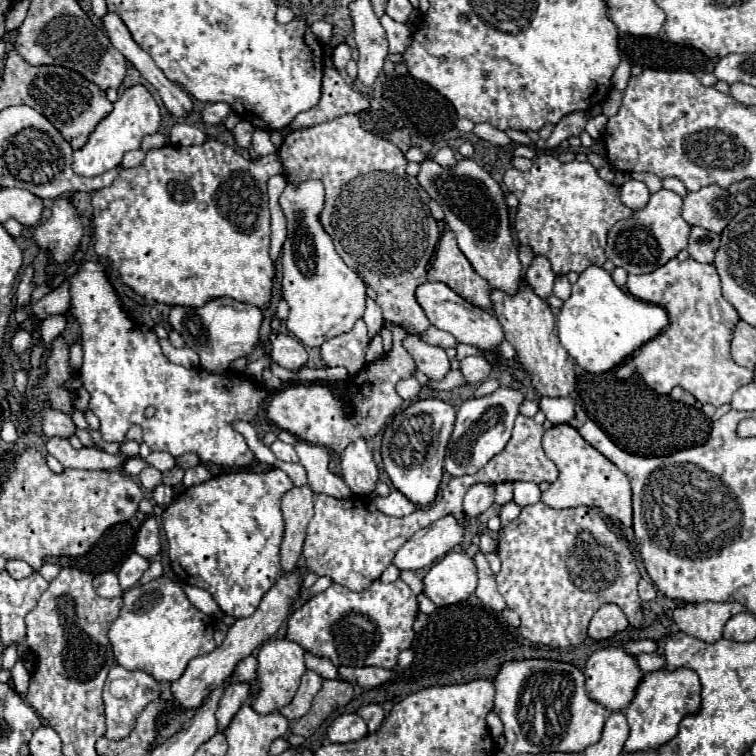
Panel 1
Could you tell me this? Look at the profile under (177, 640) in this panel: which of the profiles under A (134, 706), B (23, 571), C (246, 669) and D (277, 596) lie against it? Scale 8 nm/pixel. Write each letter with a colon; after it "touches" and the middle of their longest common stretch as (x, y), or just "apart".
A: touches (140, 671)
B: apart
C: apart
D: touches (188, 664)

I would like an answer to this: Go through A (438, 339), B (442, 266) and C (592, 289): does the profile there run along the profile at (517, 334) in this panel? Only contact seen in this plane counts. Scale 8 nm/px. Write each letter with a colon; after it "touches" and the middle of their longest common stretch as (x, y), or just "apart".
A: apart
B: touches (490, 299)
C: touches (560, 340)

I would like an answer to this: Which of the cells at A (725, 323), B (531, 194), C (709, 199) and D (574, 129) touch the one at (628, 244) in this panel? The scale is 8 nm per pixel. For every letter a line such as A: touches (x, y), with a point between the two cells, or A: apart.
A: touches (654, 270)
B: touches (610, 229)
C: touches (681, 214)
D: apart

